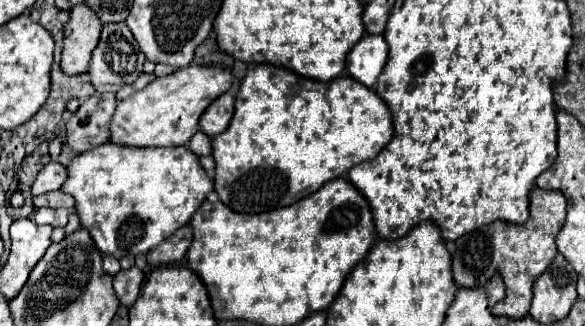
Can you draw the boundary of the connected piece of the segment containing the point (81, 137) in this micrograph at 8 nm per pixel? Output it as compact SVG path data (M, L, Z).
M94 94L80 104L66 124L68 146L82 154L110 140L110 120L118 100L114 94Z

